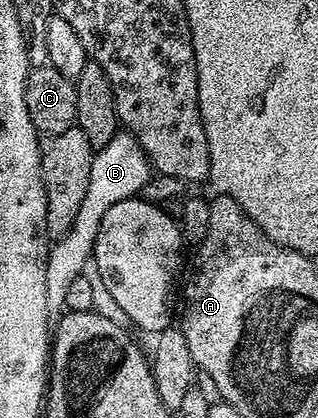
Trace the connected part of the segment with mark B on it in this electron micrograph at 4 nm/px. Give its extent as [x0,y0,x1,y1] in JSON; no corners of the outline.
[45,130,153,321]

